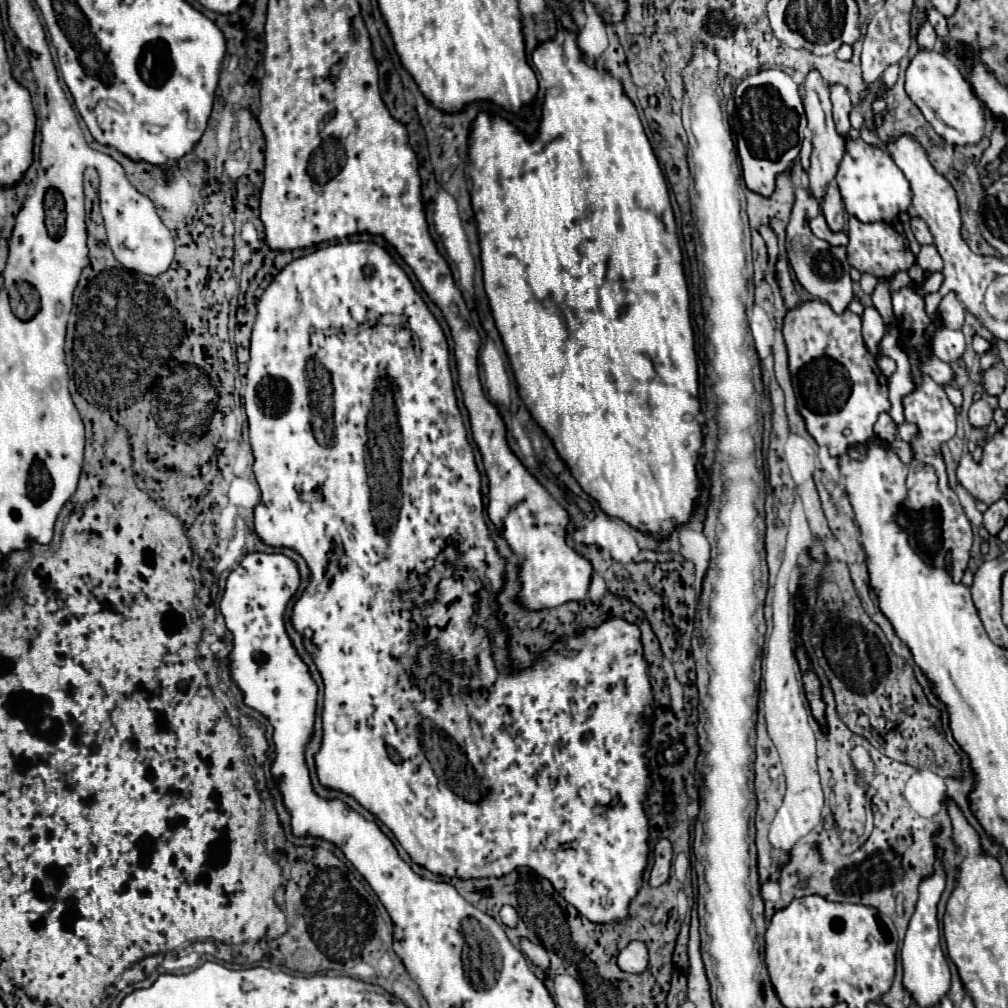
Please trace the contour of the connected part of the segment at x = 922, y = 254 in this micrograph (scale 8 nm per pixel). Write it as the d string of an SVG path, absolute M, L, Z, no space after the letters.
M923 245L917 255L917 263L929 273L941 272L943 269L943 260L935 249L935 245Z

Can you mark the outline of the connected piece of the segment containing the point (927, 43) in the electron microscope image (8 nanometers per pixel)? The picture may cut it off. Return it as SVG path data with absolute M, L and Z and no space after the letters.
M925 23L925 25L919 29L917 43L919 43L923 49L933 49L933 47L935 47L935 41L937 41L935 29L933 29L929 23Z

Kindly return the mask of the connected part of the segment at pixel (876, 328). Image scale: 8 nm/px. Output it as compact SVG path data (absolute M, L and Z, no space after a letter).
M873 307L865 309L861 319L863 319L863 341L865 341L865 347L871 351L871 355L877 355L879 353L879 343L881 343L881 339L885 335L883 319L881 319L879 311L873 309Z

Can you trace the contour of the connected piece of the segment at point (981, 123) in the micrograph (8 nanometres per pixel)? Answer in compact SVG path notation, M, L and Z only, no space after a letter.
M919 51L905 73L905 89L913 103L923 111L931 127L951 145L977 145L985 137L985 107L973 93L959 67L939 51Z

